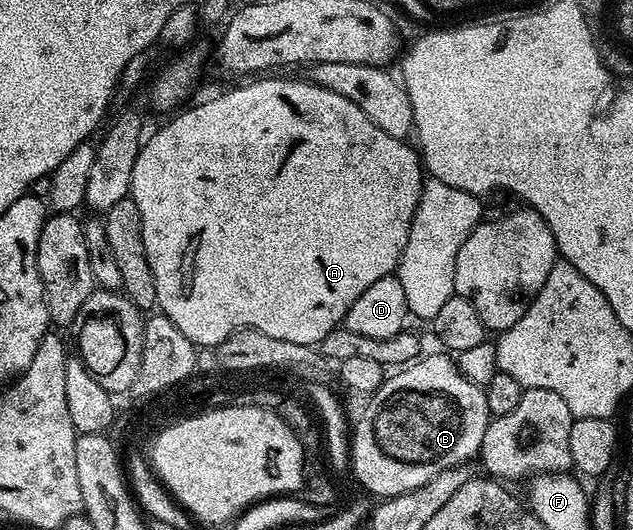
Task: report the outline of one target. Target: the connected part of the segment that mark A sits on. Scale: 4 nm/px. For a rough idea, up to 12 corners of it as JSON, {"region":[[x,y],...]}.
{"region":[[309,78],[145,139],[158,308],[317,346],[397,269],[405,139]]}

